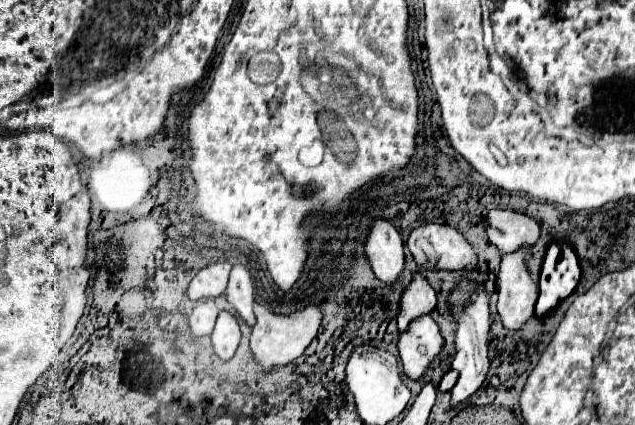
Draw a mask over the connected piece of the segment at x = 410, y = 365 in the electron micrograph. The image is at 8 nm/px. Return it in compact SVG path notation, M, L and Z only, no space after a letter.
M430 315L414 319L408 329L400 333L396 343L406 377L418 379L430 365L430 361L440 353L442 345L444 339L436 321Z

